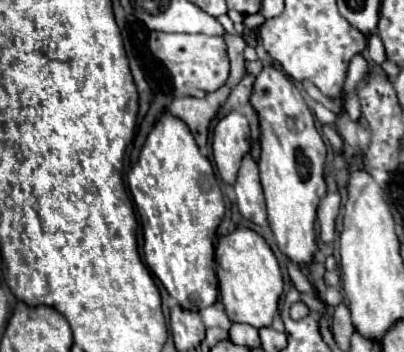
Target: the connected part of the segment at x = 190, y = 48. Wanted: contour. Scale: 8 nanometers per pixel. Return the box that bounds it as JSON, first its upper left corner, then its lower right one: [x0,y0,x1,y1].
[149,31,229,103]

